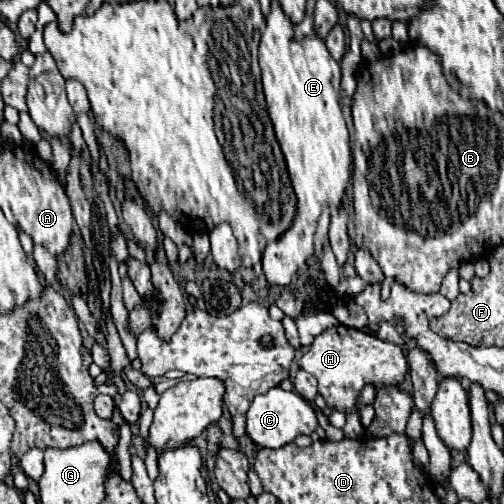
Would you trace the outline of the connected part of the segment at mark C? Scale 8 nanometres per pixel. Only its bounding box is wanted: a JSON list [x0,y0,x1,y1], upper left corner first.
[246,386,318,448]

